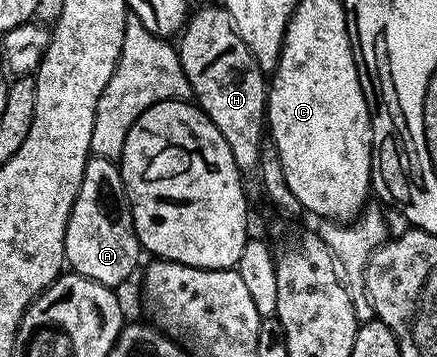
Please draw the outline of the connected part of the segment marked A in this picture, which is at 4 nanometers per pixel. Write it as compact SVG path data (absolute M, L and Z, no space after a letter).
M89 156L82 187L66 223L64 260L67 268L91 281L117 287L135 271L140 257L140 240L132 222L132 208L119 164L111 157Z

